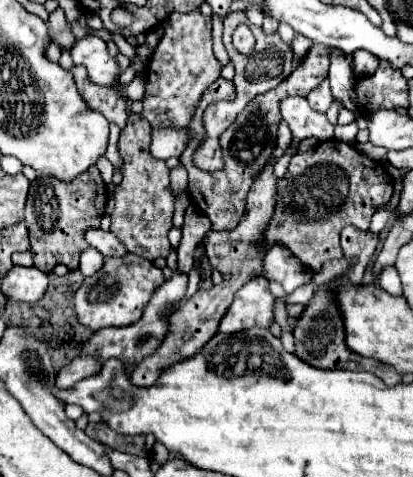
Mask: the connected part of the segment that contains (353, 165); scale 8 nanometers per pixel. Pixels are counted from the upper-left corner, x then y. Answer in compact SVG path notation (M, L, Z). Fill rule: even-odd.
M339 140L321 142L317 148L309 152L299 152L297 156L293 156L285 178L277 182L277 206L275 206L275 214L265 232L267 234L265 246L269 248L273 244L281 244L289 248L293 256L299 258L305 268L317 272L323 266L323 262L343 258L341 244L339 244L341 230L345 226L367 230L375 208L389 204L391 194L393 194L393 178L389 176L385 164L371 160L369 156L365 156L351 144L345 144Z

